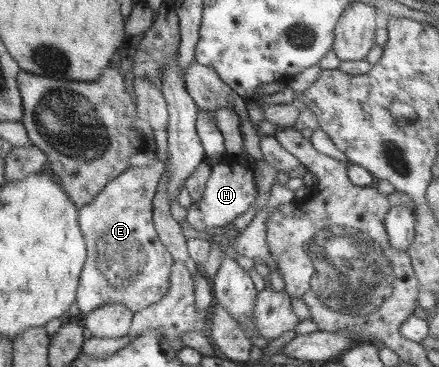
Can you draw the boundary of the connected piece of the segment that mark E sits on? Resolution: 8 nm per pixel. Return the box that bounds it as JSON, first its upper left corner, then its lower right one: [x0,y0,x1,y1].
[76,153,173,316]

